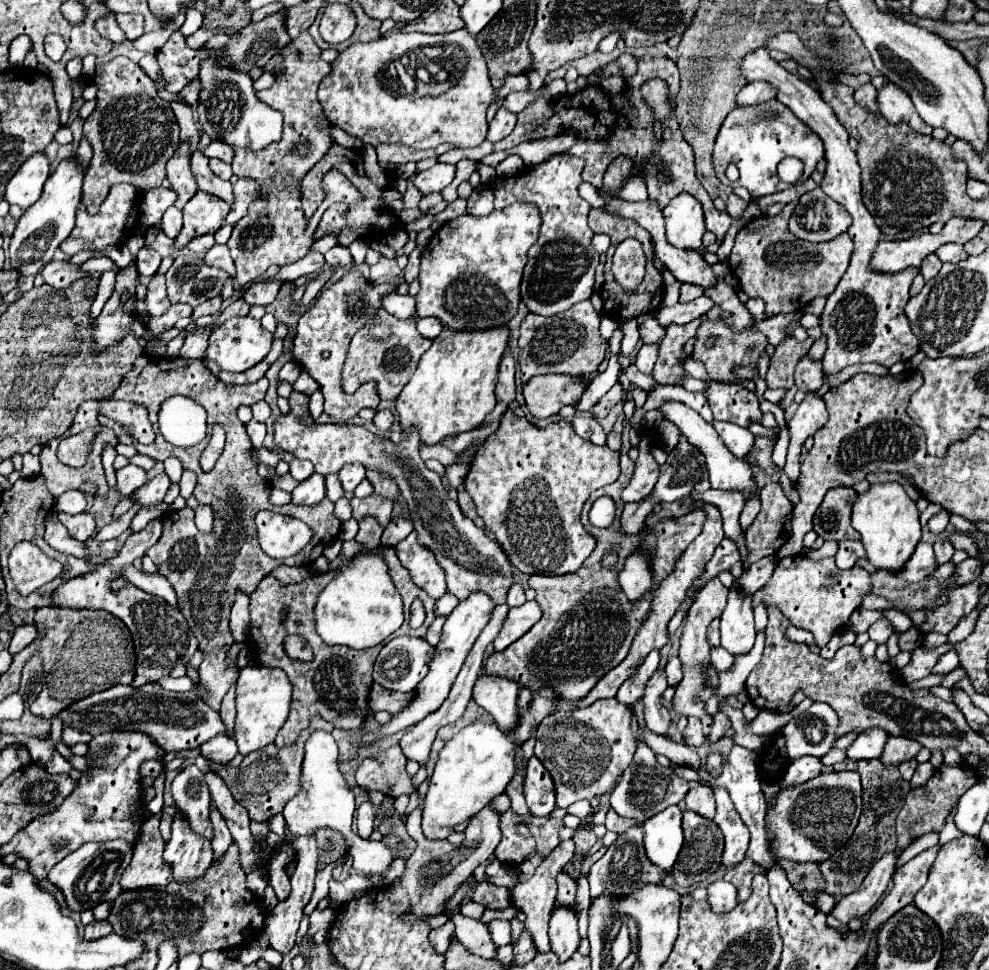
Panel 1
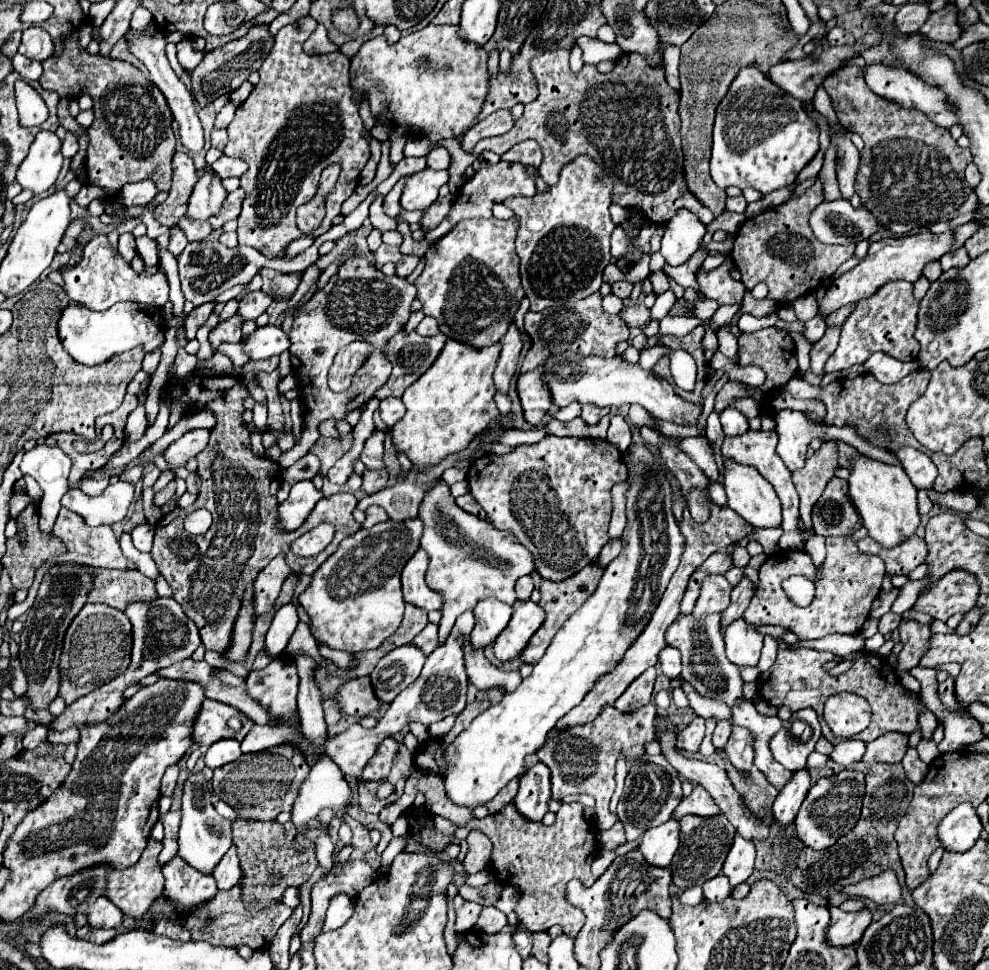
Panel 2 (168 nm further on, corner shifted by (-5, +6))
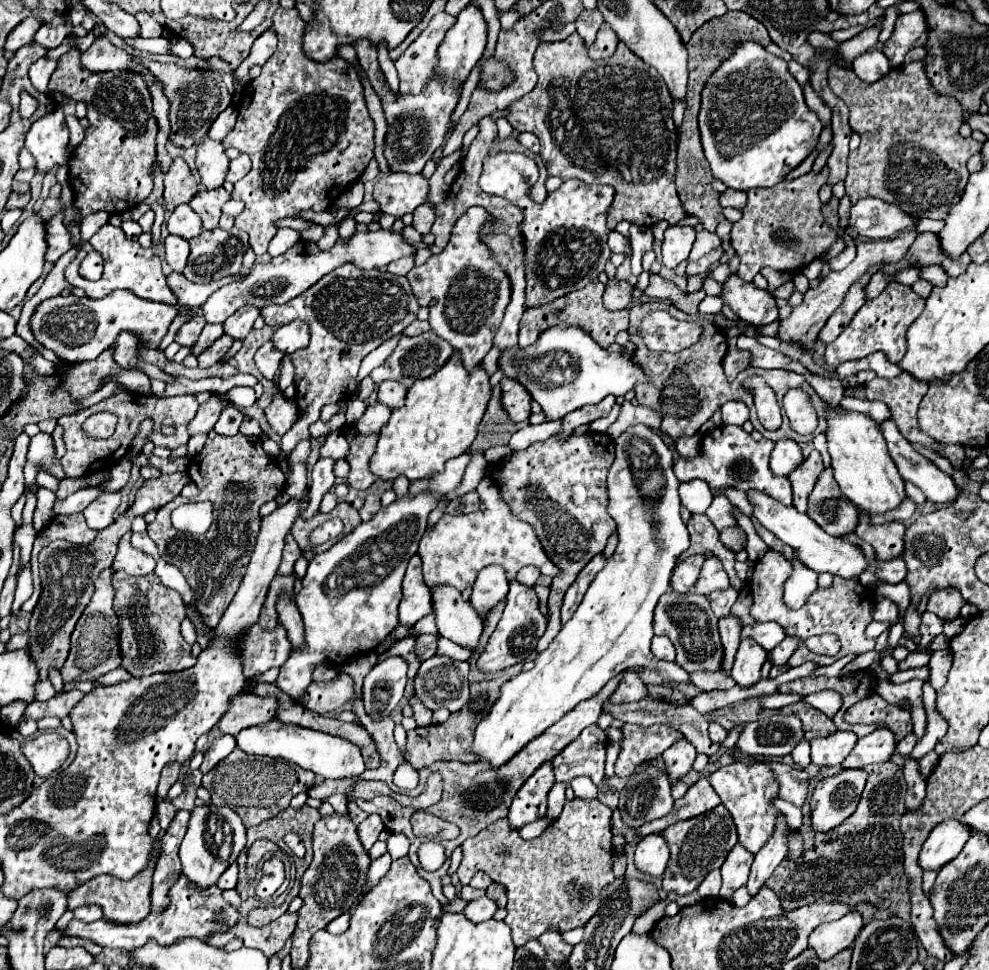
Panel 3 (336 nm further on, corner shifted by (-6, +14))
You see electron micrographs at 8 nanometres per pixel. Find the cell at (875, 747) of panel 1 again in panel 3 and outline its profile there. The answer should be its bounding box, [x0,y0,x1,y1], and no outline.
[810,731,858,767]

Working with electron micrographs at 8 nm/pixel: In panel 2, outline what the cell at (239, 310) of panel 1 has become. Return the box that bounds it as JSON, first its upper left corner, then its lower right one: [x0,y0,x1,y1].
[209,313,243,349]

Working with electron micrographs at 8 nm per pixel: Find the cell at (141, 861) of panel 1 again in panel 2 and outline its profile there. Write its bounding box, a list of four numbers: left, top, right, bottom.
[105,837,165,917]

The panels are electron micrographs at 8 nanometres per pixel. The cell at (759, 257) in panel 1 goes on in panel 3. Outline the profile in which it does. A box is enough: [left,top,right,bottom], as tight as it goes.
[732,167,836,281]

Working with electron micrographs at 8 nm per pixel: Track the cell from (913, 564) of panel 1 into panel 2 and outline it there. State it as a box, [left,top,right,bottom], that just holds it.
[857,535,927,575]

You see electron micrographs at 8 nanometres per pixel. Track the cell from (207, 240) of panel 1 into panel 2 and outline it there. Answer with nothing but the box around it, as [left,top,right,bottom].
[179,217,213,241]

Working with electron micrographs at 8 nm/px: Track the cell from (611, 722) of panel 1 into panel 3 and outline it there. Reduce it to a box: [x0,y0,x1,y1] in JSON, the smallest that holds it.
[552,725,608,793]

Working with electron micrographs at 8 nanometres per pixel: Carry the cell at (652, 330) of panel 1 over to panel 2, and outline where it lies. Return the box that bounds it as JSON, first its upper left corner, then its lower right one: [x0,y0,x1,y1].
[623,299,651,329]

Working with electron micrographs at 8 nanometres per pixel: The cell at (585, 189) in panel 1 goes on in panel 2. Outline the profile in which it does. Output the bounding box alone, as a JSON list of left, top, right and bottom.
[609,203,629,227]

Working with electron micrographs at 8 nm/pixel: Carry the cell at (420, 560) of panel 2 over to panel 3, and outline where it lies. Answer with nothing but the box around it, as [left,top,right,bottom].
[400,555,432,625]

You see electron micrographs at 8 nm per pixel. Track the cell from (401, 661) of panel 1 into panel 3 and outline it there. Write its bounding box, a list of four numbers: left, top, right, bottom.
[362,657,406,717]

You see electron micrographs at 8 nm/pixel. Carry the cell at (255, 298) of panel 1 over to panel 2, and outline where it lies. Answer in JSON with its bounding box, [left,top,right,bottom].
[239,289,271,321]

